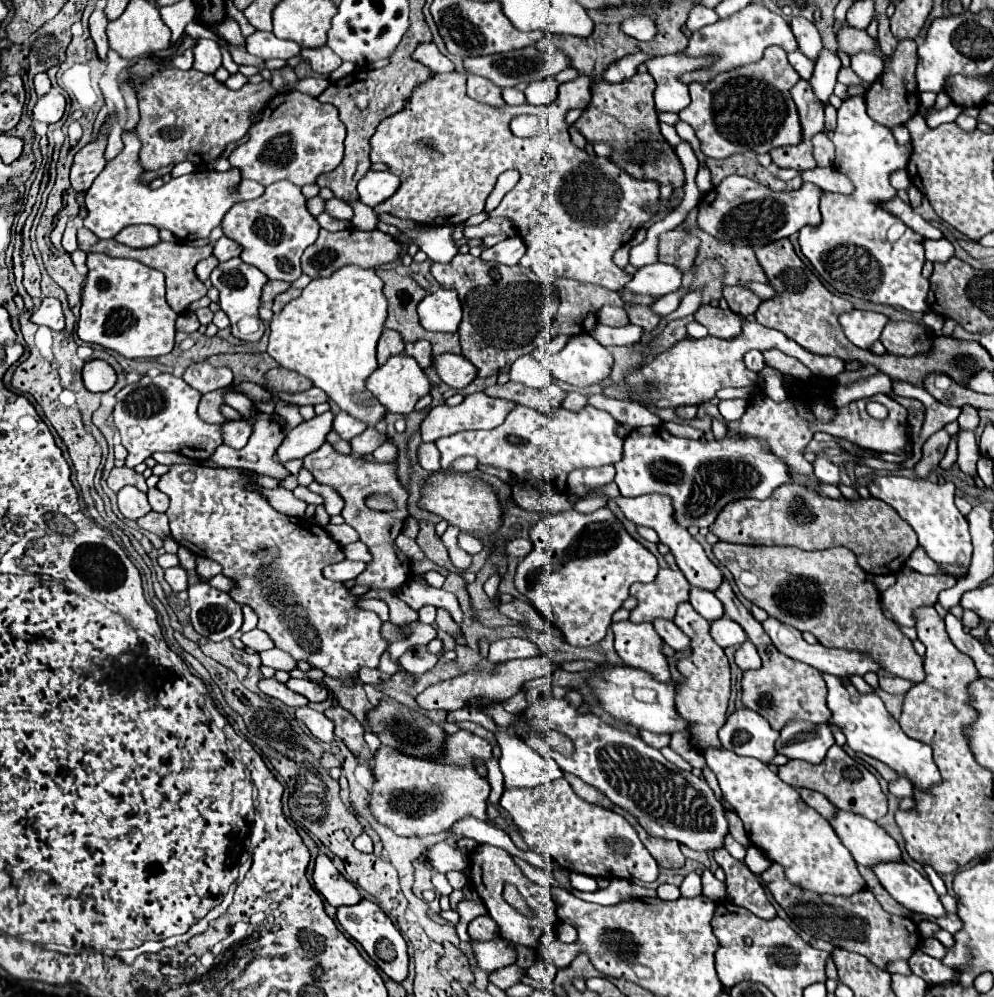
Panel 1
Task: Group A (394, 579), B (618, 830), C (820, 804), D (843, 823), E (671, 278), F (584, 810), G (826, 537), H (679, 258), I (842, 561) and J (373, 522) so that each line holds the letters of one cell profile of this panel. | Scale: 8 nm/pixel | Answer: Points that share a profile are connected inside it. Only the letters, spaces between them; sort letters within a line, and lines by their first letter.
A J
B F
C
D
E
G
H
I

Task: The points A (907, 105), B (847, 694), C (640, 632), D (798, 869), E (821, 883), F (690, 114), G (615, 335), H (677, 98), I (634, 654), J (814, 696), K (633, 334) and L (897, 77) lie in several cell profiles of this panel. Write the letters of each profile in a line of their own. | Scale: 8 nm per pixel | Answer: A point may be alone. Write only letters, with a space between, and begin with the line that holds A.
A L
B
C I
D E
F
G K
H
J

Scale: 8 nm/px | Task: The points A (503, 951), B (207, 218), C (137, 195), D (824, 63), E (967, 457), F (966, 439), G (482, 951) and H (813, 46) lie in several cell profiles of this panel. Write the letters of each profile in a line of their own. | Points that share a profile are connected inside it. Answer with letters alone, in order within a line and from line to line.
A G
B C
D
E F
H

